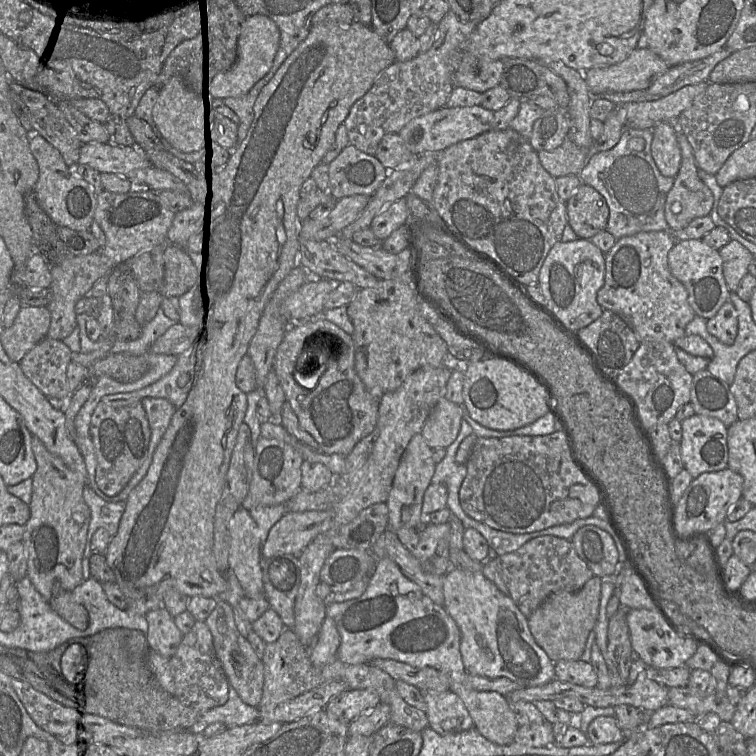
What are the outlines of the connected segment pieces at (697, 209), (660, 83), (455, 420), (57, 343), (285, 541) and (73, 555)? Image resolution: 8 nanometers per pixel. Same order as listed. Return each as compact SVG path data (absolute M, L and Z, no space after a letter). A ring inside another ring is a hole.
M681 132L677 140L681 148L681 166L665 202L665 219L670 232L684 229L692 220L709 215L714 202L712 191L697 173L694 152L687 137Z
M722 47L705 58L670 67L646 90L645 101L661 99L688 85L708 82L714 67L731 53Z
M445 397L440 398L426 419L421 432L428 446L432 449L446 449L451 445L459 434L462 418L461 405Z
M46 336L23 356L19 366L48 399L69 400L66 371L71 355L62 340Z
M322 511L290 512L270 529L261 552L264 559L281 554L299 554L323 531L330 527L333 512Z
M36 436L31 440L37 468L32 476L30 518L22 543L27 553L27 576L48 602L56 589L72 591L83 579L82 559L91 510L83 498L85 478L51 453Z

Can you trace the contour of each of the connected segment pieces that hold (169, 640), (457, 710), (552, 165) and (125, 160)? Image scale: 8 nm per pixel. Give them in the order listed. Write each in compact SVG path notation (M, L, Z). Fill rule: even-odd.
M161 606L145 615L148 621L146 634L150 650L154 650L166 658L172 658L177 652L184 634L175 624L174 617Z
M451 690L424 691L429 726L437 733L460 732L474 727L474 722L463 701Z
M566 140L554 150L539 151L538 158L543 168L554 178L567 175L579 175L585 167L590 149L582 148L572 141Z
M110 142L83 143L78 164L88 165L100 173L132 178L135 171L153 165L140 149Z

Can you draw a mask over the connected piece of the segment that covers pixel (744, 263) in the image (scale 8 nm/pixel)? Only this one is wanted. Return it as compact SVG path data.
M733 239L719 253L723 261L723 275L729 291L735 292L741 279L749 272L754 255L741 243Z

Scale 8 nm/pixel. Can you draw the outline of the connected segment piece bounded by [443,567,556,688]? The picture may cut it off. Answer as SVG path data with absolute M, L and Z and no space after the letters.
M451 567L443 577L443 594L444 594L443 607L451 616L451 618L455 621L460 631L461 635L460 653L465 670L467 671L468 674L478 675L488 678L505 677L518 683L521 686L521 688L545 685L556 679L555 663L551 661L551 659L548 657L545 651L535 642L528 626L527 617L518 609L518 607L514 604L512 599L508 595L503 594L491 581L489 581L483 575L482 572L471 572Z

